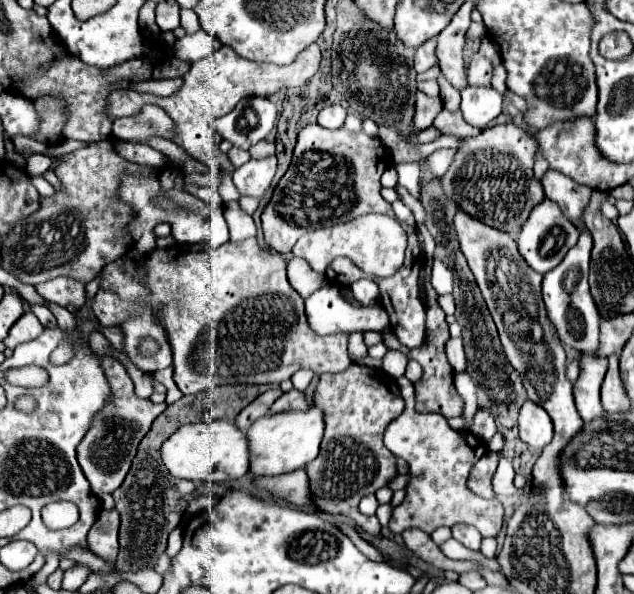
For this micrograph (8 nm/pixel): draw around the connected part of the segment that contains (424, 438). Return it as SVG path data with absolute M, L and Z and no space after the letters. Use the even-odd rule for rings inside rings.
M398 379L400 393L406 401L404 411L386 427L384 445L402 457L410 465L410 483L406 487L406 499L394 507L390 519L390 531L402 533L406 529L422 529L432 533L434 529L456 523L474 525L482 537L496 537L504 523L504 507L494 499L484 499L472 493L466 485L478 455L484 455L484 443L468 431L456 431L440 413L418 413L414 409L414 385L408 379Z

